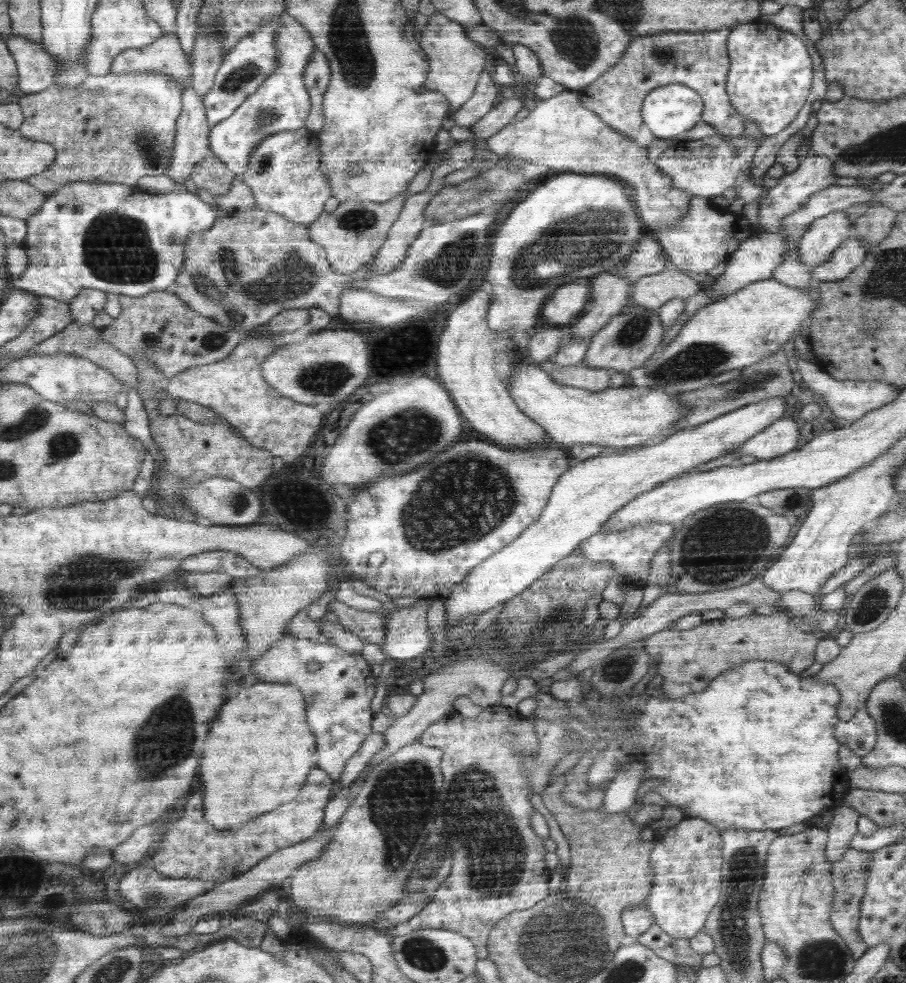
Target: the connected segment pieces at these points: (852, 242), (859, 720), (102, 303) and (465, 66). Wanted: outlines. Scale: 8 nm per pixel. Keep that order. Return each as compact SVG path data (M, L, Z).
M850 236L835 252L832 252L828 262L820 264L811 270L811 276L818 282L840 281L862 264L867 256L868 248Z
M863 707L851 720L839 723L835 736L838 737L840 744L846 744L854 754L861 758L875 748L877 741L875 723L870 716L867 716Z
M84 288L78 298L72 302L73 322L80 322L82 326L98 324L96 318L108 304L108 292L98 288Z
M434 12L428 25L420 29L419 42L431 58L431 74L428 74L425 89L443 92L451 103L452 112L456 112L476 90L480 74L486 66L486 52L478 48L470 37L464 34L464 25L448 19L440 12Z

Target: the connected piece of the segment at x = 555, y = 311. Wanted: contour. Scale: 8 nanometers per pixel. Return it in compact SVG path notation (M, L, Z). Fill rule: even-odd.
M584 279L560 287L548 300L547 306L543 307L541 322L544 322L545 326L571 324L572 318L580 310L584 310L588 302L588 294L590 294L590 288Z

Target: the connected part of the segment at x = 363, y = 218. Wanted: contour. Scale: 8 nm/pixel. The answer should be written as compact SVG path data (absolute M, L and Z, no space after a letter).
M402 193L384 203L358 199L346 200L330 214L323 211L319 219L309 225L310 238L315 244L323 246L331 268L336 273L348 275L359 271L364 264L369 264L379 254L390 228L402 213L408 198L407 194Z

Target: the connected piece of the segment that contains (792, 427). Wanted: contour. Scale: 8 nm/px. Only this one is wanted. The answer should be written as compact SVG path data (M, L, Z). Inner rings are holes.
M793 417L778 419L748 439L748 444L742 444L742 452L756 456L760 461L770 460L794 451L798 438L800 434Z

